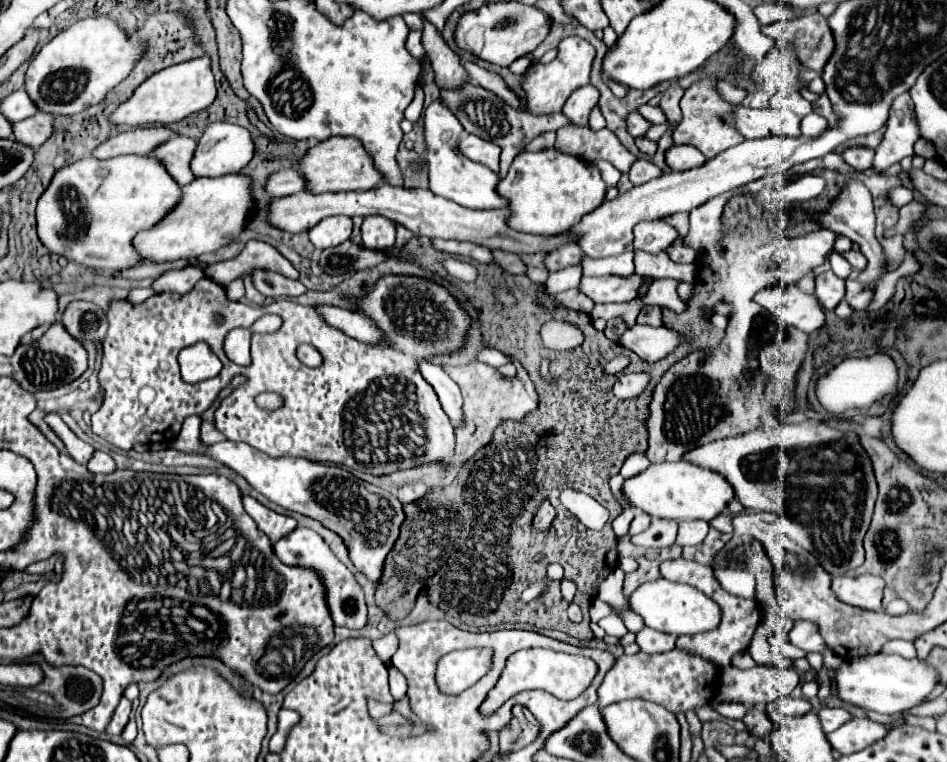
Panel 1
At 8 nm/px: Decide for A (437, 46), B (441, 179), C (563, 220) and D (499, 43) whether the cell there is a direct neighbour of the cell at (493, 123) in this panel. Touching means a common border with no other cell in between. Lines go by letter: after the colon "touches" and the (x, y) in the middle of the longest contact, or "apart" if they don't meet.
A: touches (455, 88)
B: touches (452, 113)
C: touches (511, 163)
D: apart

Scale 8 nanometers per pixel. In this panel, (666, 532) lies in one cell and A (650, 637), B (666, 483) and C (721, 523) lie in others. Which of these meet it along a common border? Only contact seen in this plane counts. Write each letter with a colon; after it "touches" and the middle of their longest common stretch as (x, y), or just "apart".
A: apart
B: touches (666, 519)
C: apart

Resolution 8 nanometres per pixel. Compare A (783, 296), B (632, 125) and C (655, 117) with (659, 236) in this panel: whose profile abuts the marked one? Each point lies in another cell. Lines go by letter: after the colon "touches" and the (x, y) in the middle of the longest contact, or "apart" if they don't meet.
A: apart
B: apart
C: apart

